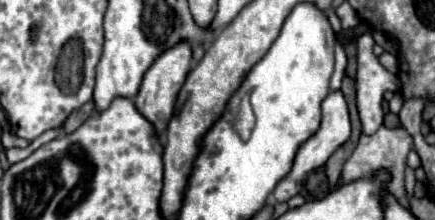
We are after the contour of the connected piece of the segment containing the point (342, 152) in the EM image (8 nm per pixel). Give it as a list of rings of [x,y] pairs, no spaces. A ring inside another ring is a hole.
[[[351,110],[351,118],[353,118],[353,136],[351,136],[337,152],[333,152],[333,156],[331,156],[331,158],[327,160],[327,164],[325,164],[325,174],[327,174],[327,180],[329,180],[329,186],[331,186],[331,188],[337,186],[337,182],[339,182],[339,178],[341,178],[341,168],[343,168],[345,160],[351,156],[353,148],[357,146],[357,138],[359,138],[359,122],[357,122],[353,110]]]

